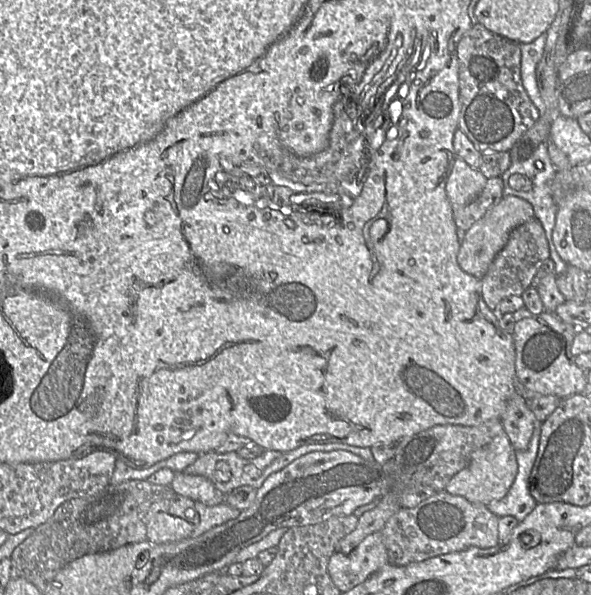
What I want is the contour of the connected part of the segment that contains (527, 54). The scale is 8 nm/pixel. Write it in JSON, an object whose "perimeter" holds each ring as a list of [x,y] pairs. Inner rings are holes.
{"perimeter":[[[546,32],[541,34],[534,41],[527,44],[519,44],[521,50],[521,81],[532,103],[543,115],[544,104],[539,95],[538,83],[536,79],[536,69],[541,60],[547,40]]]}

